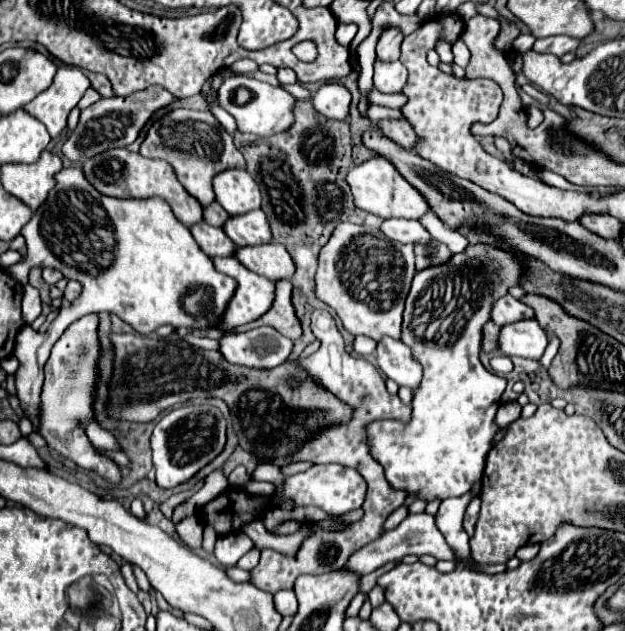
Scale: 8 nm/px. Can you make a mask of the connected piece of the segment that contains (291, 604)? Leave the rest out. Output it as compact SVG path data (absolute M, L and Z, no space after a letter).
M292 591L274 593L274 605L280 615L294 615L296 613L296 599L292 597Z

